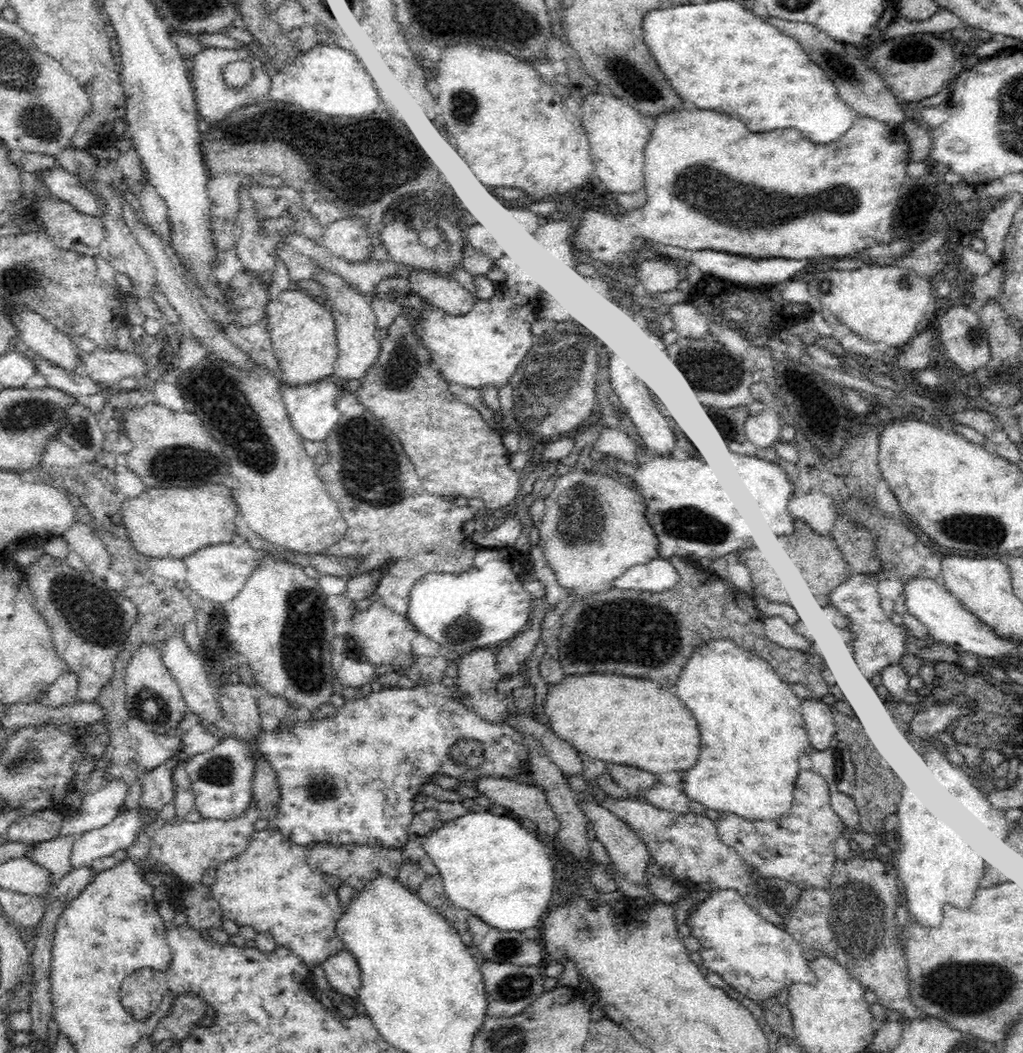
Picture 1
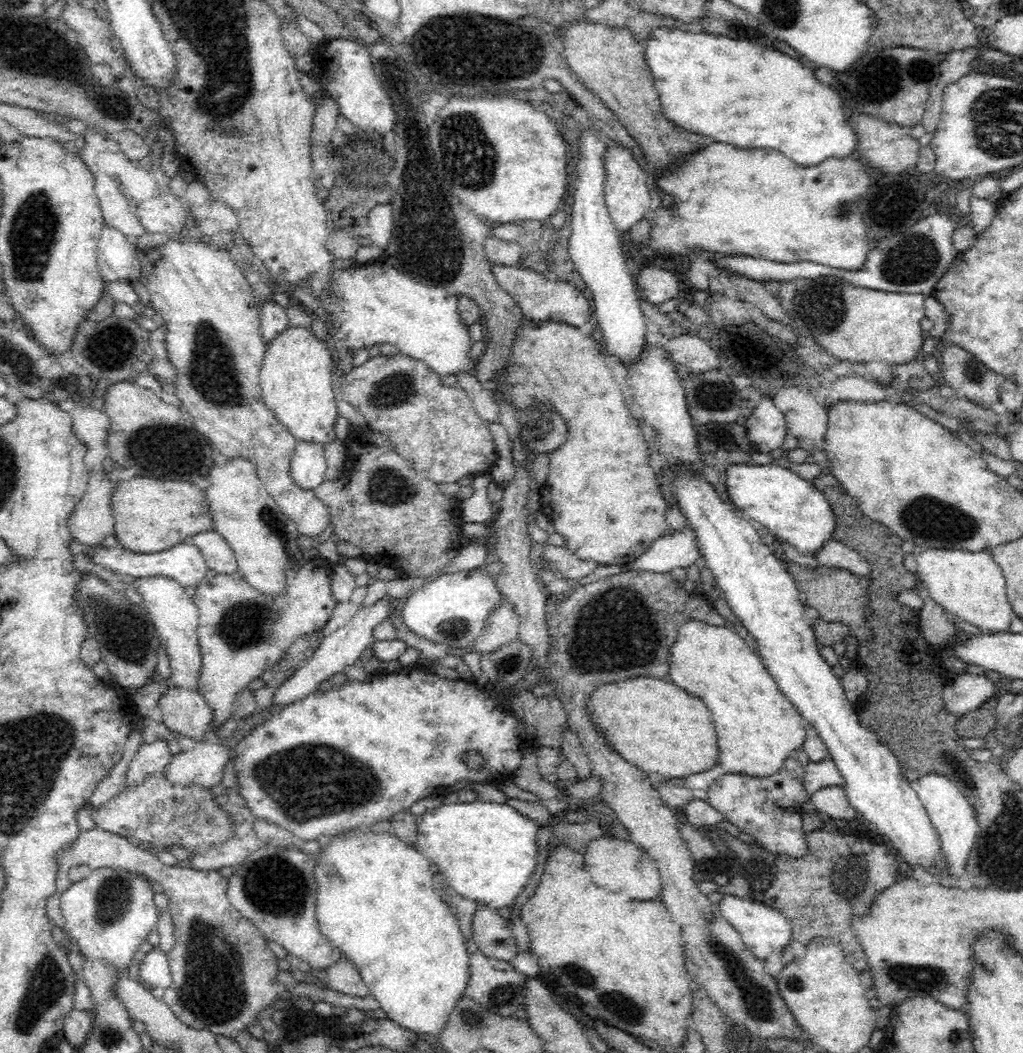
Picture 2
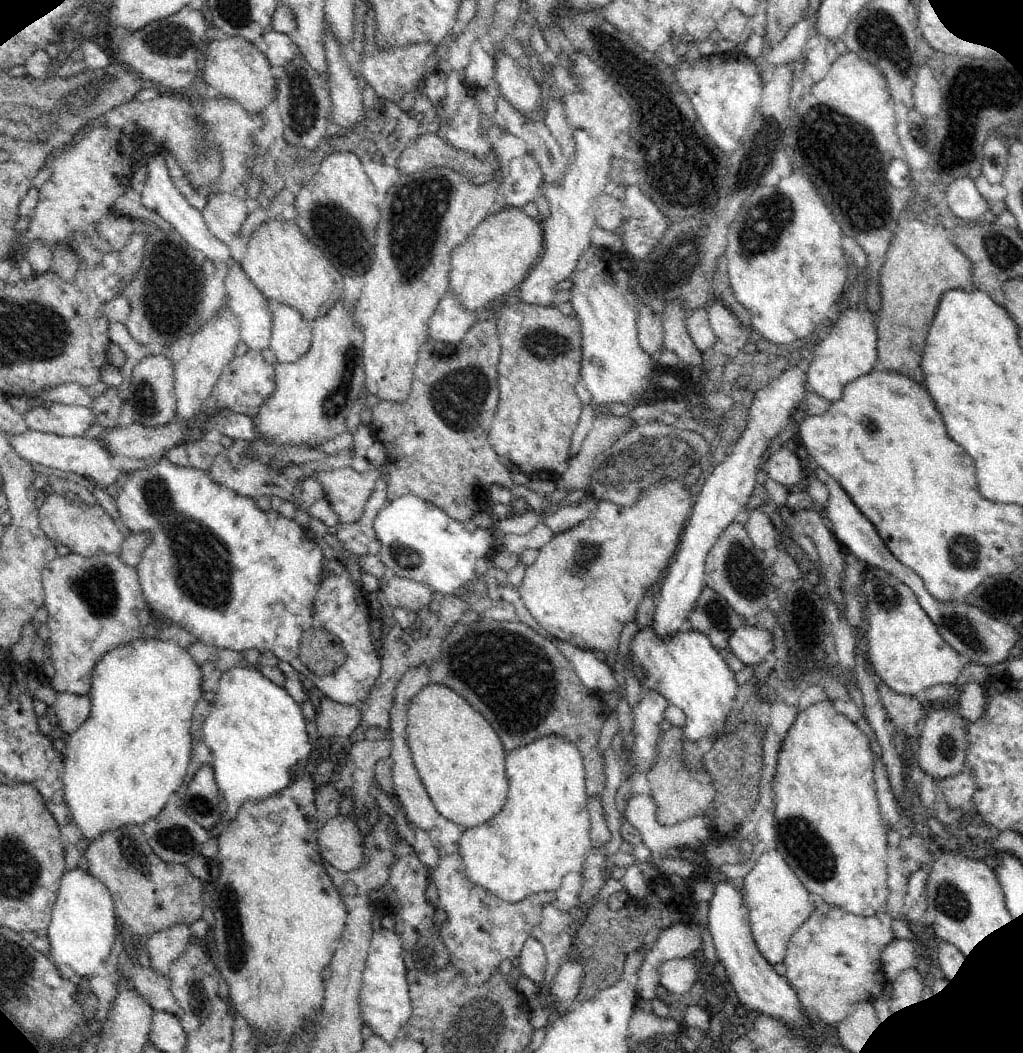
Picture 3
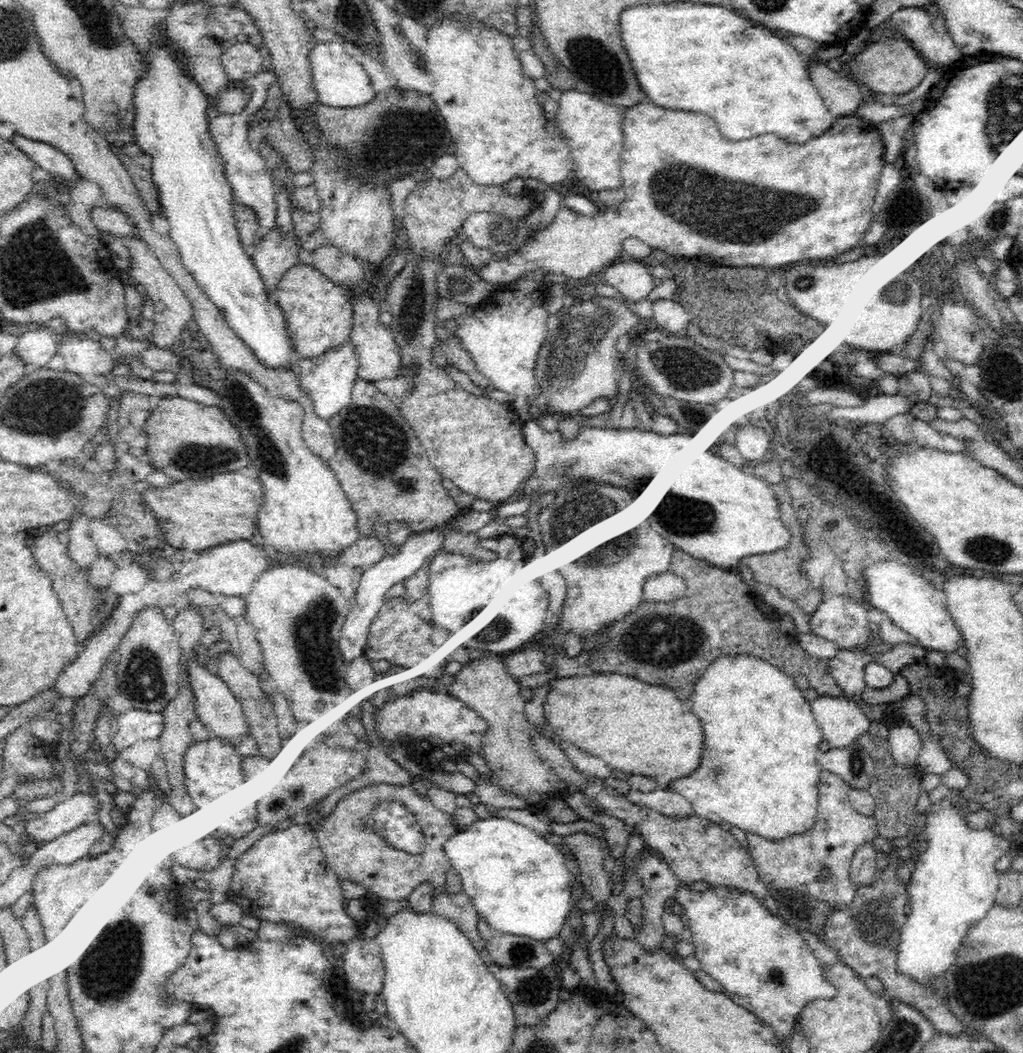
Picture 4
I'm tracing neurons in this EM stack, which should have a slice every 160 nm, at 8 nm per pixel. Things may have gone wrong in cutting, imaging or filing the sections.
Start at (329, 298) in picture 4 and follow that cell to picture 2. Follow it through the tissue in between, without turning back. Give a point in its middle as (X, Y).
(296, 382)

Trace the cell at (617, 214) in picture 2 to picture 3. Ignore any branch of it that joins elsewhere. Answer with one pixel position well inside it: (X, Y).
(850, 350)

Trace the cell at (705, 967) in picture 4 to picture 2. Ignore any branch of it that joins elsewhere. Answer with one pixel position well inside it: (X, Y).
(764, 930)

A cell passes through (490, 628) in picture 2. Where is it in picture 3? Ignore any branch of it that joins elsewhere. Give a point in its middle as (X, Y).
(399, 592)

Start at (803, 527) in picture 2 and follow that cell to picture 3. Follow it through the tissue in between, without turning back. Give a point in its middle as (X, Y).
(685, 669)

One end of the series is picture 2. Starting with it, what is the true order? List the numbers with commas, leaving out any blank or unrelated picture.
2, 3, 1, 4

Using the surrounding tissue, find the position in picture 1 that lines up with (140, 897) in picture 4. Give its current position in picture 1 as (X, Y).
(123, 894)

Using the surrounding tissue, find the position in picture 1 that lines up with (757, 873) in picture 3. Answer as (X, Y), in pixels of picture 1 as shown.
(942, 575)

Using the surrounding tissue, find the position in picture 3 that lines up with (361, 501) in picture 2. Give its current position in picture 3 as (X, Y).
(428, 399)

